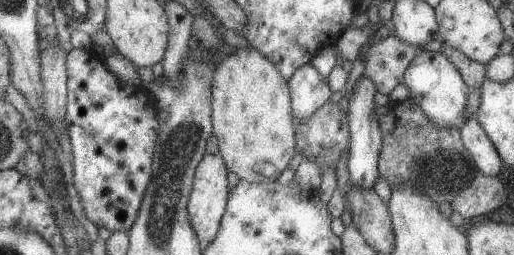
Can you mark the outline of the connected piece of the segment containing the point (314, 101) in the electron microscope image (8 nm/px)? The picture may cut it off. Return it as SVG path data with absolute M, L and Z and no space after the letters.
M307 63L299 67L287 81L293 120L306 120L323 106L332 92L327 80Z

